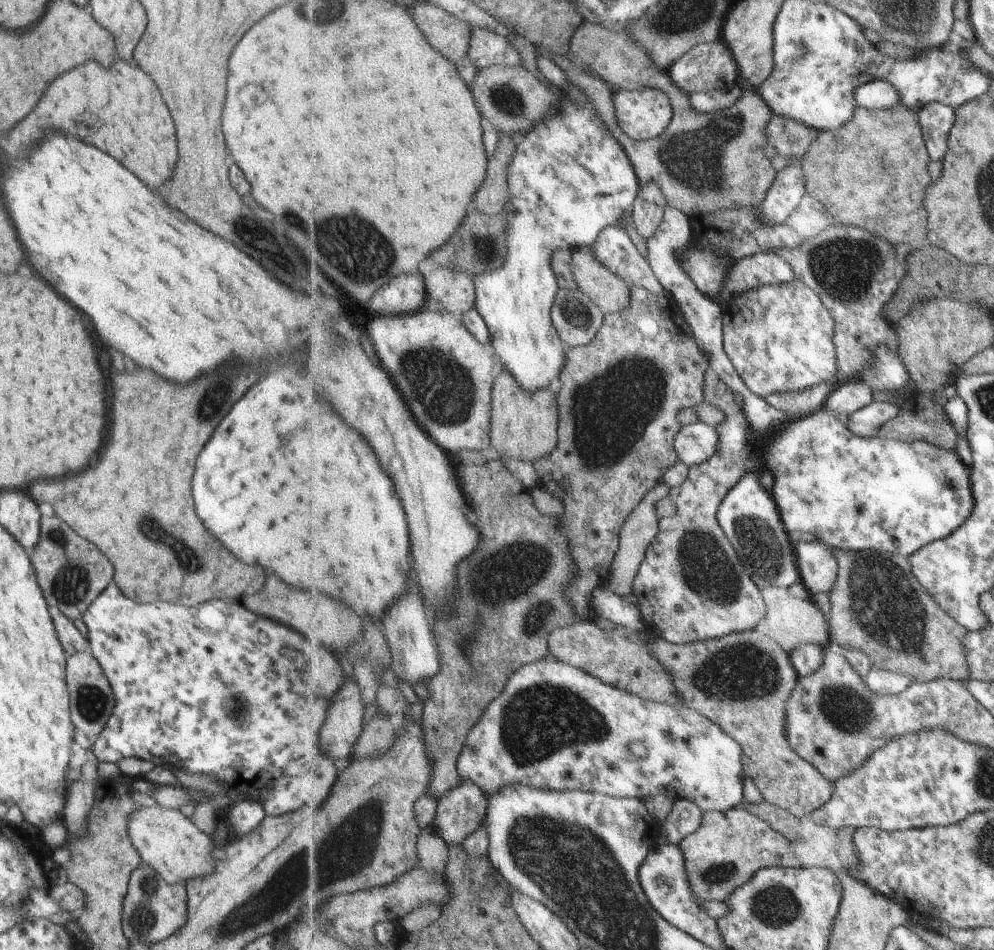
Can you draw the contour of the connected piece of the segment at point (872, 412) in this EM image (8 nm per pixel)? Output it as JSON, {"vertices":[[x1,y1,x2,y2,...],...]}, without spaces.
{"vertices":[[884,398,877,399,869,406,850,414,847,418,847,428,861,437,872,437,875,436,873,432,881,424,893,420,901,410,902,406,895,401,887,402]]}

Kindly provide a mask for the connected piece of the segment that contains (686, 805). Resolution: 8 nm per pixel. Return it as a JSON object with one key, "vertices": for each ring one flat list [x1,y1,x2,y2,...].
{"vertices":[[675,800,673,812,669,815,666,823,661,824,667,842,681,844,687,835,697,832,701,826,704,813,704,810,692,800]]}

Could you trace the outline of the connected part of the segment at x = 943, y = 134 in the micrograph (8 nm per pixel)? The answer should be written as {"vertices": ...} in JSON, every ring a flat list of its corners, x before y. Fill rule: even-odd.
{"vertices":[[934,101,926,104,918,115,932,160,943,162,950,150,951,129,956,121,955,109,951,105]]}

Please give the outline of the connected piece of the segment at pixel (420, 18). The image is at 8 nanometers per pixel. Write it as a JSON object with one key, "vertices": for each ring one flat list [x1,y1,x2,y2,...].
{"vertices":[[417,1,407,10,435,50,455,62,466,58,473,26,426,1]]}

